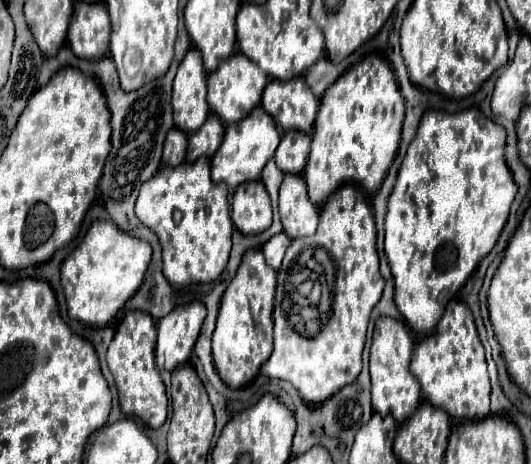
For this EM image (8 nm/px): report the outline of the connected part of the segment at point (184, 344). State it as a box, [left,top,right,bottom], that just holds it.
[155,301,205,371]

